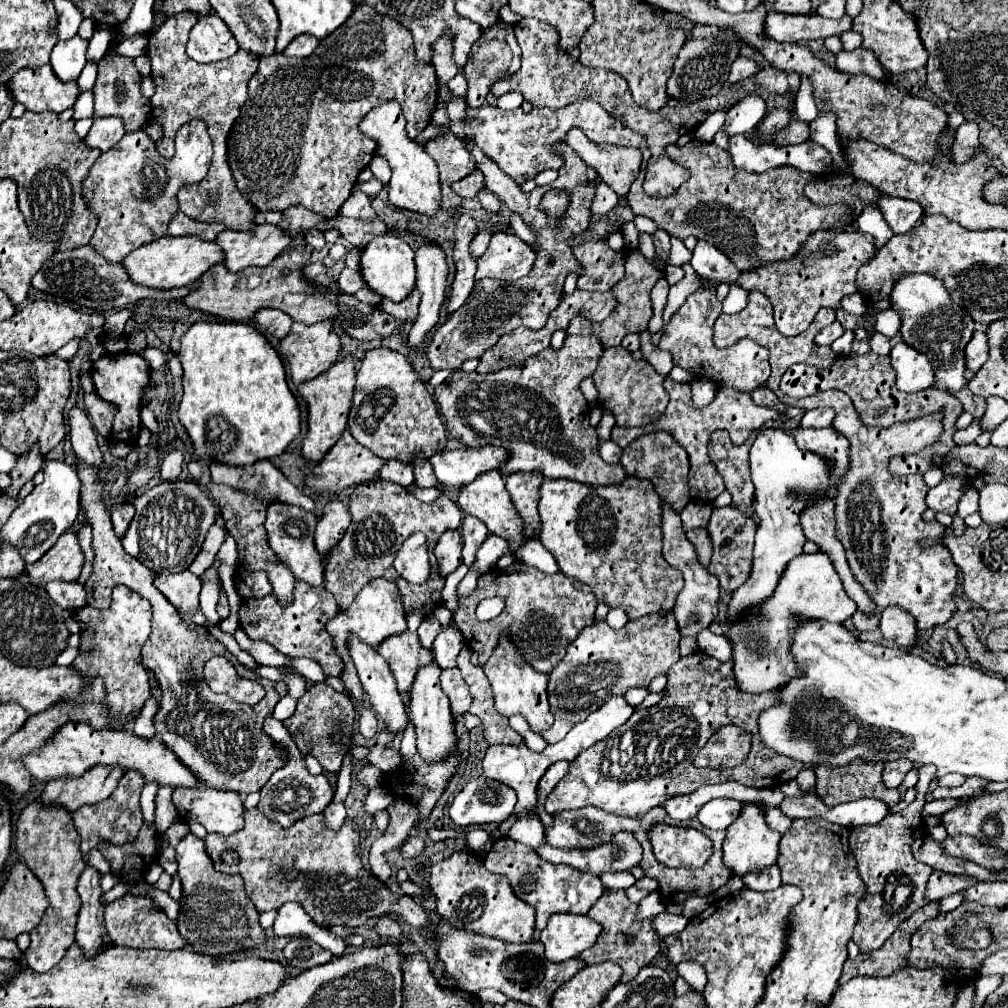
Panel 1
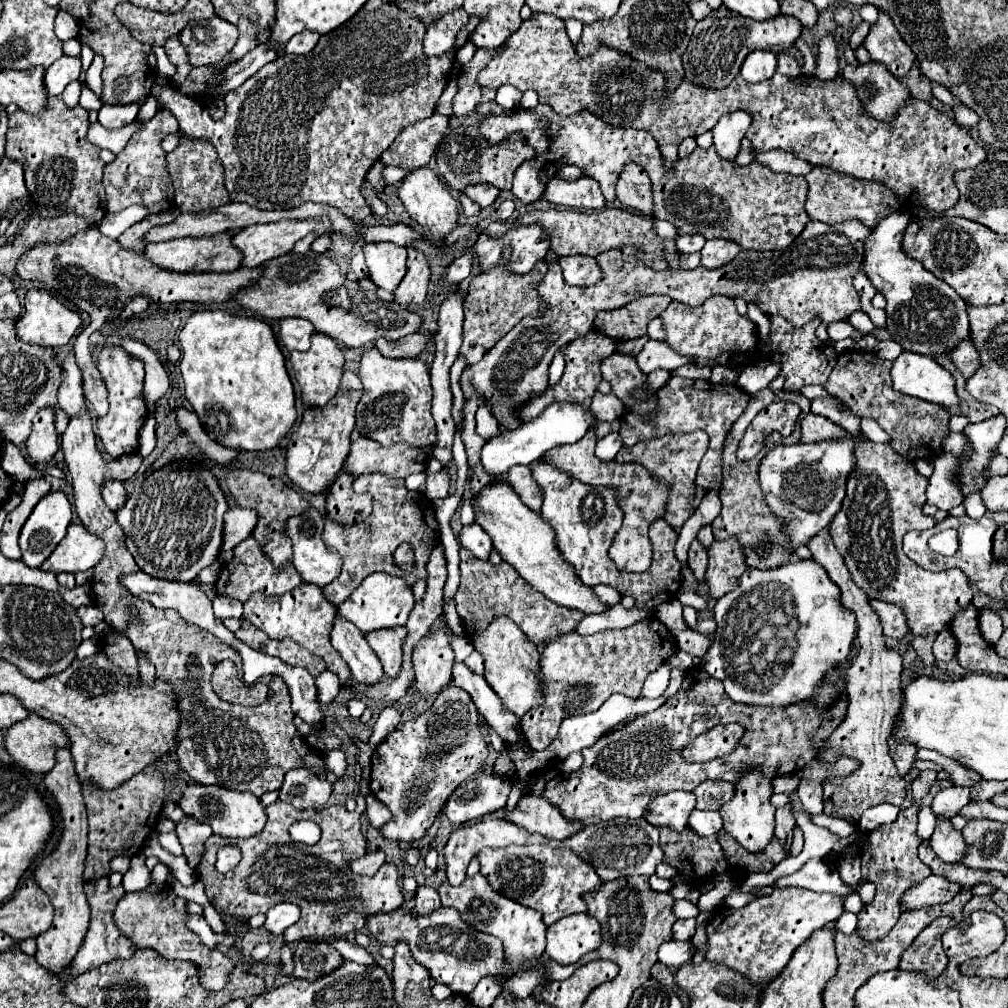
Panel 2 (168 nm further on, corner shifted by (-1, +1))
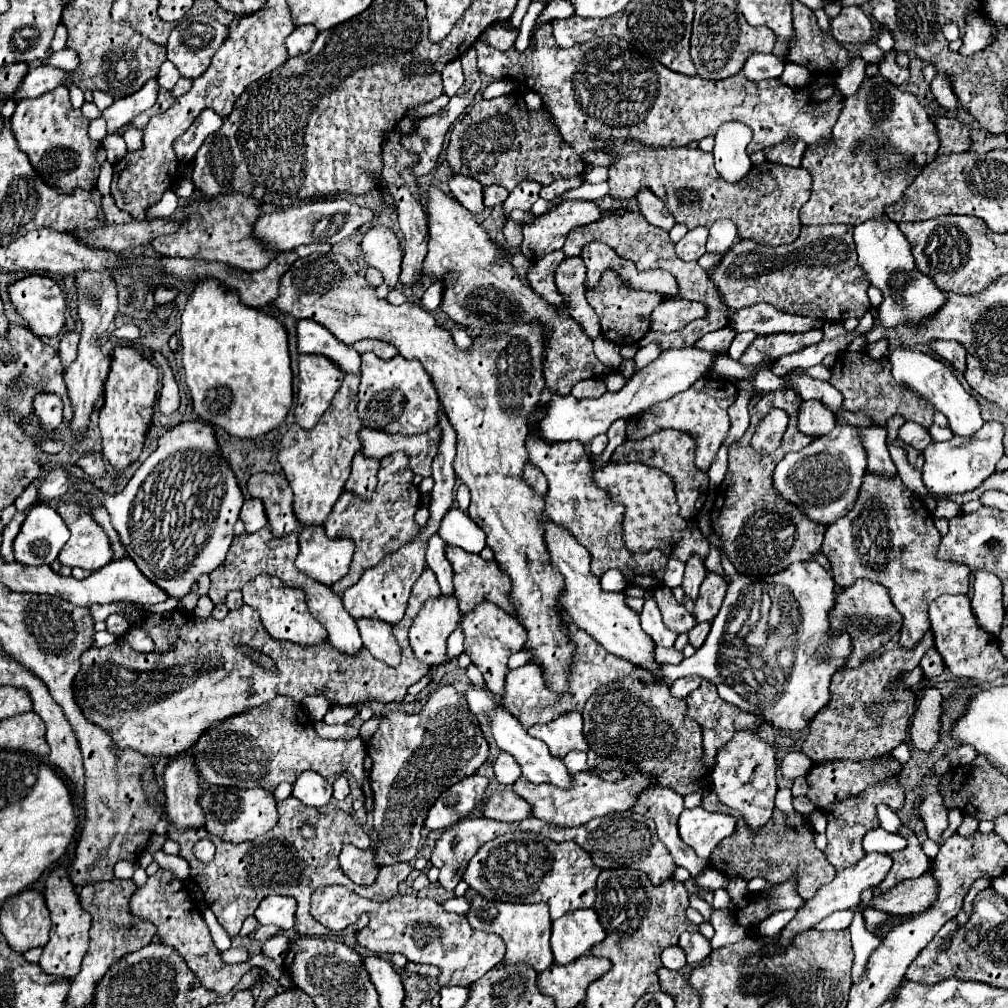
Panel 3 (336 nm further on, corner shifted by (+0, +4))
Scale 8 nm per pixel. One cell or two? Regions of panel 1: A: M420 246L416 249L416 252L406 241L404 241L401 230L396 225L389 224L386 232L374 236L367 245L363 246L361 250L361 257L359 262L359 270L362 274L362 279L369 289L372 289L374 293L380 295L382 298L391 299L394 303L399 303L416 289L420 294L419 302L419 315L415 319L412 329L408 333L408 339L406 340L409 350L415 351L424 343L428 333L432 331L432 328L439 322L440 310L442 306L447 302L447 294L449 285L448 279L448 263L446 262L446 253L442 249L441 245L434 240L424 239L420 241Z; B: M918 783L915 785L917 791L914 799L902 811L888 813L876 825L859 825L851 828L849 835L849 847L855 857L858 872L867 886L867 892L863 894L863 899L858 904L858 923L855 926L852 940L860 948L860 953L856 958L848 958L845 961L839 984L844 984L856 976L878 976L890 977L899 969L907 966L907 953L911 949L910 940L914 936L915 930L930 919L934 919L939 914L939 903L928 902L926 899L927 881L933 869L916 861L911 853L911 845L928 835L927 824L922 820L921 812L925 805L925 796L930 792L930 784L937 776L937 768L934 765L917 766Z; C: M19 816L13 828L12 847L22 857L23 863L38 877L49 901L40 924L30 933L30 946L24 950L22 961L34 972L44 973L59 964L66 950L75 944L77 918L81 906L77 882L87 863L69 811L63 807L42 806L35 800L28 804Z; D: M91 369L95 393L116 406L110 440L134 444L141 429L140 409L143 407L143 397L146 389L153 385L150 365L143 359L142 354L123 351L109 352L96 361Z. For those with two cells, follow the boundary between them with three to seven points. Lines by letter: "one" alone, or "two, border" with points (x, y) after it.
A: two, border (415, 252), (416, 270), (415, 288)
B: two, border (928, 902), (906, 918), (882, 943), (880, 948), (870, 952), (860, 952)
C: one
D: one

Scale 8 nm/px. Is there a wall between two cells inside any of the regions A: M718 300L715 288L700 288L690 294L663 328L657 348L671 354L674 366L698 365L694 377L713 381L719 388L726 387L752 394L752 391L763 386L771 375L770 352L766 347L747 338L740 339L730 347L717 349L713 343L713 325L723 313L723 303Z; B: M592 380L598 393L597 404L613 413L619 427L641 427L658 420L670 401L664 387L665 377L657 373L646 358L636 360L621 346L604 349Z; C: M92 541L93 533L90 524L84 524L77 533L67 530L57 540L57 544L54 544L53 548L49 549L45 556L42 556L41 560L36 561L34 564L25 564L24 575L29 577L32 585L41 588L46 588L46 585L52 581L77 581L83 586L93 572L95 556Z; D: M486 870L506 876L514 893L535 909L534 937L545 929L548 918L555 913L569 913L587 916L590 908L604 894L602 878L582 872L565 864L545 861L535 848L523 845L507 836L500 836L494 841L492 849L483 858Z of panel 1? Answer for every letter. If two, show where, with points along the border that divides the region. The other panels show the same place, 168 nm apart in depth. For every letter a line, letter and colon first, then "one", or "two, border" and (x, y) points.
A: one
B: one
C: two, border (77, 533), (77, 543), (83, 555), (83, 562), (77, 580)
D: one

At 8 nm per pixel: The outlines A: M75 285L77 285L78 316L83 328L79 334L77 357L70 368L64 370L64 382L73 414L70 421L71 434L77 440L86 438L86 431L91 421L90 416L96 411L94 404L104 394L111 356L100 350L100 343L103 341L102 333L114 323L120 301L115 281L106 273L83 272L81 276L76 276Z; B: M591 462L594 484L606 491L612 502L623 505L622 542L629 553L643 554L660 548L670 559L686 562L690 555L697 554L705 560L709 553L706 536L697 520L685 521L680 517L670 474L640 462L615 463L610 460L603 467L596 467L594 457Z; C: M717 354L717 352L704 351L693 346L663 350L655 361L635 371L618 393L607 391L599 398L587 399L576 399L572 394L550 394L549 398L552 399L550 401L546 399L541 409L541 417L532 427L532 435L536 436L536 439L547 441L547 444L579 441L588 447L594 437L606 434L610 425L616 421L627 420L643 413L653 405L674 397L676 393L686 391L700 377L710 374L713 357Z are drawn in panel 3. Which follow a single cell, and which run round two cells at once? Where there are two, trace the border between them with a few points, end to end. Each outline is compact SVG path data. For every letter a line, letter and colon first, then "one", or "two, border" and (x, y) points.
A: one
B: one
C: one

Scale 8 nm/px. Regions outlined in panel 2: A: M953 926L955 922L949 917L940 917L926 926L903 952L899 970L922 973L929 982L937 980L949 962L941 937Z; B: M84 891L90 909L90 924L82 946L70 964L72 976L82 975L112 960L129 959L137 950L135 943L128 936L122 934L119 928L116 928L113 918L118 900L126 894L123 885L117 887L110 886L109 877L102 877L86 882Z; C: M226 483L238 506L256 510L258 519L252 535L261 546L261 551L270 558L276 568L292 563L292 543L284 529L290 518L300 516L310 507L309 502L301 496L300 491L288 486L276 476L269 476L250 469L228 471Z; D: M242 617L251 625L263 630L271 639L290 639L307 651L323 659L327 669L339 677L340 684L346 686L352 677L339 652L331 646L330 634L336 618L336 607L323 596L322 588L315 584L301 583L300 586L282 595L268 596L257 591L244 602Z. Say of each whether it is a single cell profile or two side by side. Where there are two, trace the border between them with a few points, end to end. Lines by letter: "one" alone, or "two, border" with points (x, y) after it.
A: one
B: one
C: one
D: one

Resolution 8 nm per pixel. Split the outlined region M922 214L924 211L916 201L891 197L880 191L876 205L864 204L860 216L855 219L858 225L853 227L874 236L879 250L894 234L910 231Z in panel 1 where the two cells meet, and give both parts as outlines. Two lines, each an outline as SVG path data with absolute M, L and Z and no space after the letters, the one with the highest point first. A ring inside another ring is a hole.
M881 191L877 196L876 205L894 234L910 231L924 214L921 205L916 201L891 197Z
M864 204L862 212L860 216L855 219L855 222L858 223L858 225L853 225L854 229L860 230L863 233L869 233L876 238L875 245L877 250L882 248L882 246L894 236L892 229L890 229L890 226L886 223L877 205Z

